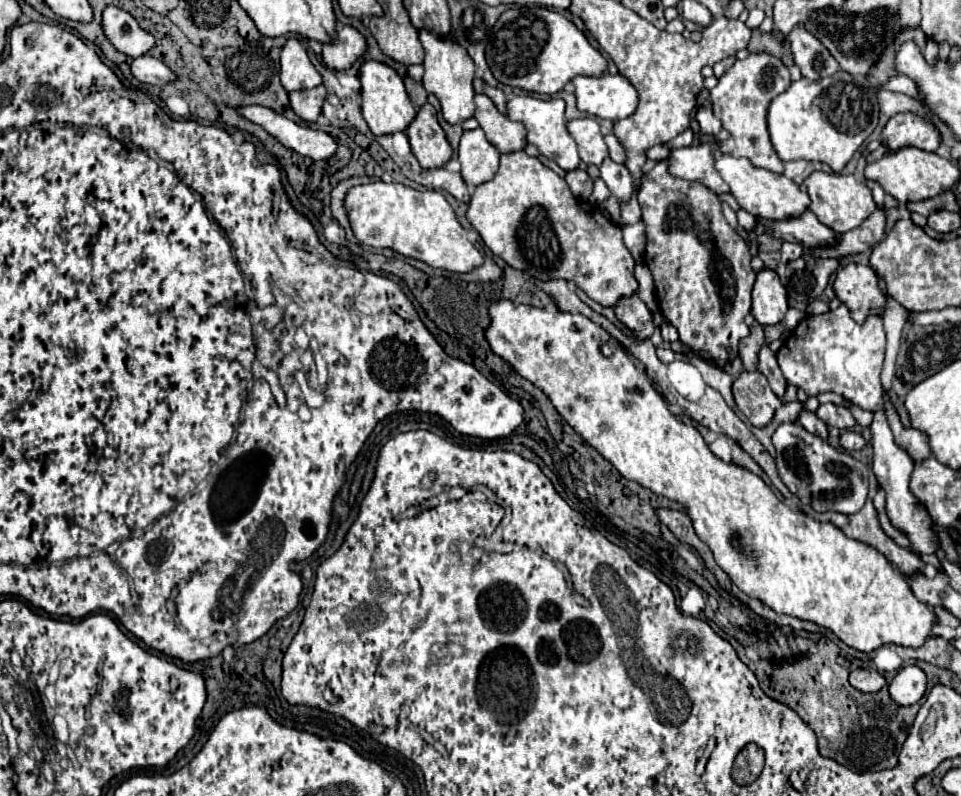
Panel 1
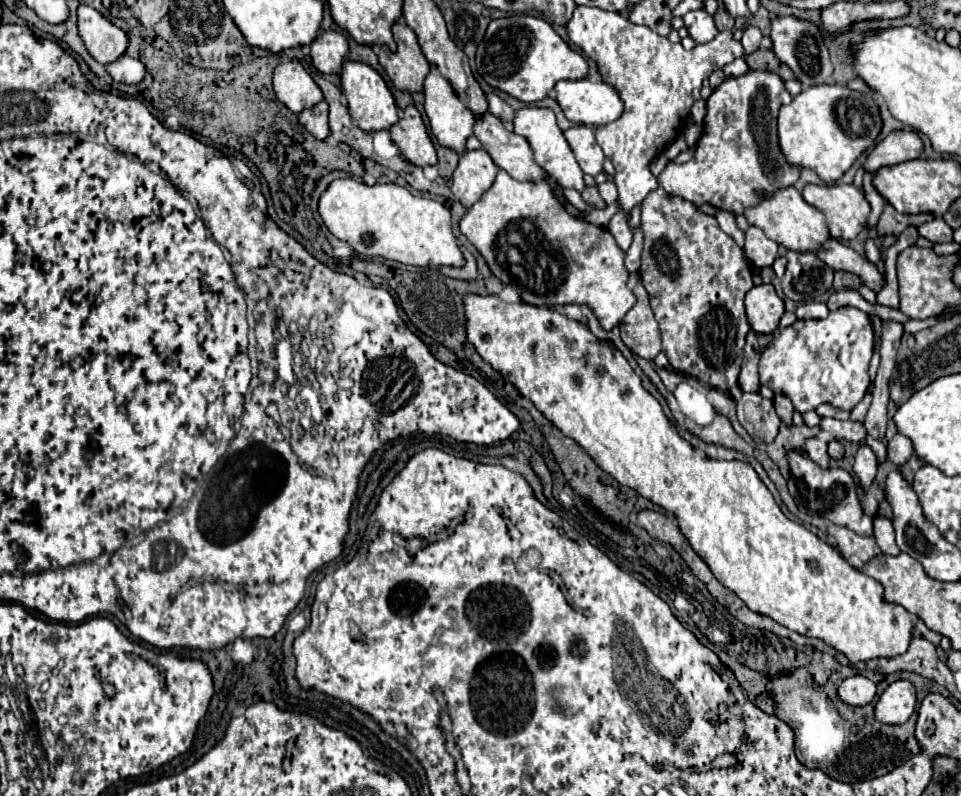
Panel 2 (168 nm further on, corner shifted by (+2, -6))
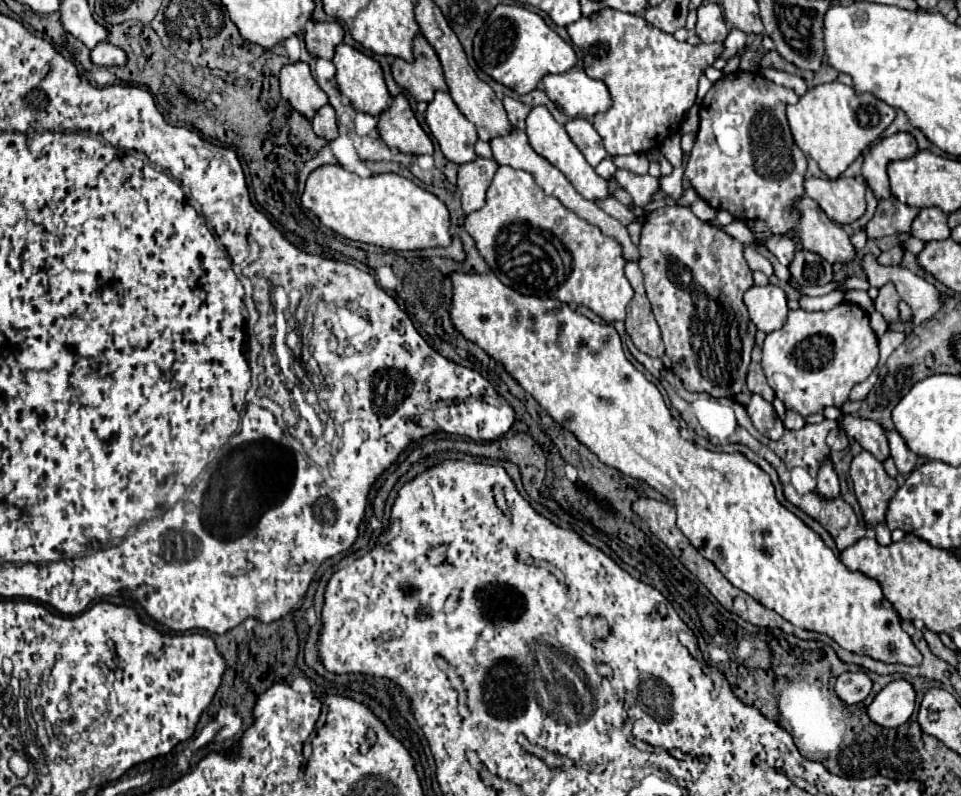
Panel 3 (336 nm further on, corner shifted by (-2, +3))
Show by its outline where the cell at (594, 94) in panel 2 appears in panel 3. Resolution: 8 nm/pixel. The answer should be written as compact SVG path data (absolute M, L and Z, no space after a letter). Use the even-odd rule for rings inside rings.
M582 69L542 77L544 93L570 117L592 117L606 111L612 101L602 81L590 79Z

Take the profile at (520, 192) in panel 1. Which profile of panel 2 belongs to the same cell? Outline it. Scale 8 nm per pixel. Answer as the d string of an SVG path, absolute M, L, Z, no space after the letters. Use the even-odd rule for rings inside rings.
M500 170L492 188L460 220L460 232L484 256L492 274L518 290L526 304L586 304L604 330L618 326L636 304L626 286L624 252L612 234L570 216L546 180L520 182Z

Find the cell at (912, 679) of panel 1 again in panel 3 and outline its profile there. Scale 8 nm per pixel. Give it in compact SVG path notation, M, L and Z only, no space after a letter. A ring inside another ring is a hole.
M892 681L868 705L868 717L880 727L896 729L910 719L914 711L914 697L916 693L908 681Z

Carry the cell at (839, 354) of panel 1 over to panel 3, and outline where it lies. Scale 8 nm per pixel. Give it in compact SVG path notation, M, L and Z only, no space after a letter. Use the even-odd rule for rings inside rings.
M842 303L830 311L808 313L790 311L782 329L766 335L762 345L762 367L768 385L786 409L802 417L824 411L824 407L842 407L850 389L864 381L878 363L878 339L870 327L868 313L852 303Z

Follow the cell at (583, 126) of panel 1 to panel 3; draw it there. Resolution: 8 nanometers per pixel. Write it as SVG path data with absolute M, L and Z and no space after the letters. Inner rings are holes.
M576 117L576 119L568 121L568 123L564 125L564 129L566 129L566 133L570 135L572 143L582 151L582 155L586 157L586 161L588 161L592 167L596 167L602 159L608 157L608 153L606 153L606 149L604 149L604 145L602 145L600 135L598 135L596 129L592 127L592 123L588 123L586 119Z

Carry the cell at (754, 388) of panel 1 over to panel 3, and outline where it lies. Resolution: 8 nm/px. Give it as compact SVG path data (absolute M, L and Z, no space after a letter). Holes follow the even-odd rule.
M752 395L752 401L748 403L746 411L748 411L754 427L756 427L764 437L768 437L768 439L772 439L772 441L778 441L778 439L782 437L782 433L784 433L782 421L778 419L774 407L772 407L768 401L764 401L760 395Z

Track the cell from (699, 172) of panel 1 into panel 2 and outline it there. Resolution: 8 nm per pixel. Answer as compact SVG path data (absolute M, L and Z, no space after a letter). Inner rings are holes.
M748 70L742 76L730 76L726 78L706 100L706 118L704 118L704 132L702 138L696 146L694 158L676 164L668 162L666 168L660 172L658 182L664 190L670 194L678 194L694 204L712 204L720 210L728 210L732 214L742 214L748 206L756 206L760 202L758 192L772 194L780 188L792 186L800 172L798 168L790 166L778 146L778 136L776 136L776 118L778 118L778 108L782 104L788 104L792 100L790 92L784 88L784 80L770 72L770 70Z

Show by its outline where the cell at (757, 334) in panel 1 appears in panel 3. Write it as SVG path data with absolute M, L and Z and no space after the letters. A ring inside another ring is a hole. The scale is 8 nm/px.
M754 347L754 351L752 351L752 365L748 371L748 389L750 389L750 393L762 395L768 403L774 401L774 391L766 383L766 375L760 365L760 349L758 347Z

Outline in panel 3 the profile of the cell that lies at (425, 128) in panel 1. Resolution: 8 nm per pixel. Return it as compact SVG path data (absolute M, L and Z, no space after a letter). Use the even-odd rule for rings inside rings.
M400 93L392 99L390 107L378 115L380 139L390 147L410 155L432 155L434 145L424 129L418 125L408 99Z

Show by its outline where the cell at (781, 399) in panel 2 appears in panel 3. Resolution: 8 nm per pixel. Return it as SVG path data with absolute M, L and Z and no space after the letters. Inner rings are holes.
M786 411L786 419L784 419L786 429L802 429L804 425L806 425L806 421L802 415L798 415L796 411Z

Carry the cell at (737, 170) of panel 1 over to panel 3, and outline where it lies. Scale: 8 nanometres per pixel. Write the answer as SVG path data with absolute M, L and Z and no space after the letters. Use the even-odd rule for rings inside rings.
M804 195L798 203L798 209L802 211L802 217L796 225L796 231L804 249L818 253L832 265L848 265L854 261L856 251L850 243L850 237L840 225L836 225L824 215L824 211L818 207L814 199Z

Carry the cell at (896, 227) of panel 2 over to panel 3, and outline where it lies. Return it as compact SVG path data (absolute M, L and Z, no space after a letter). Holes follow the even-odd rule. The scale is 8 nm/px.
M890 197L886 201L878 201L874 217L866 225L866 235L870 239L878 239L884 235L896 233L908 233L912 219L918 215L916 207L908 207L900 203L896 197Z

